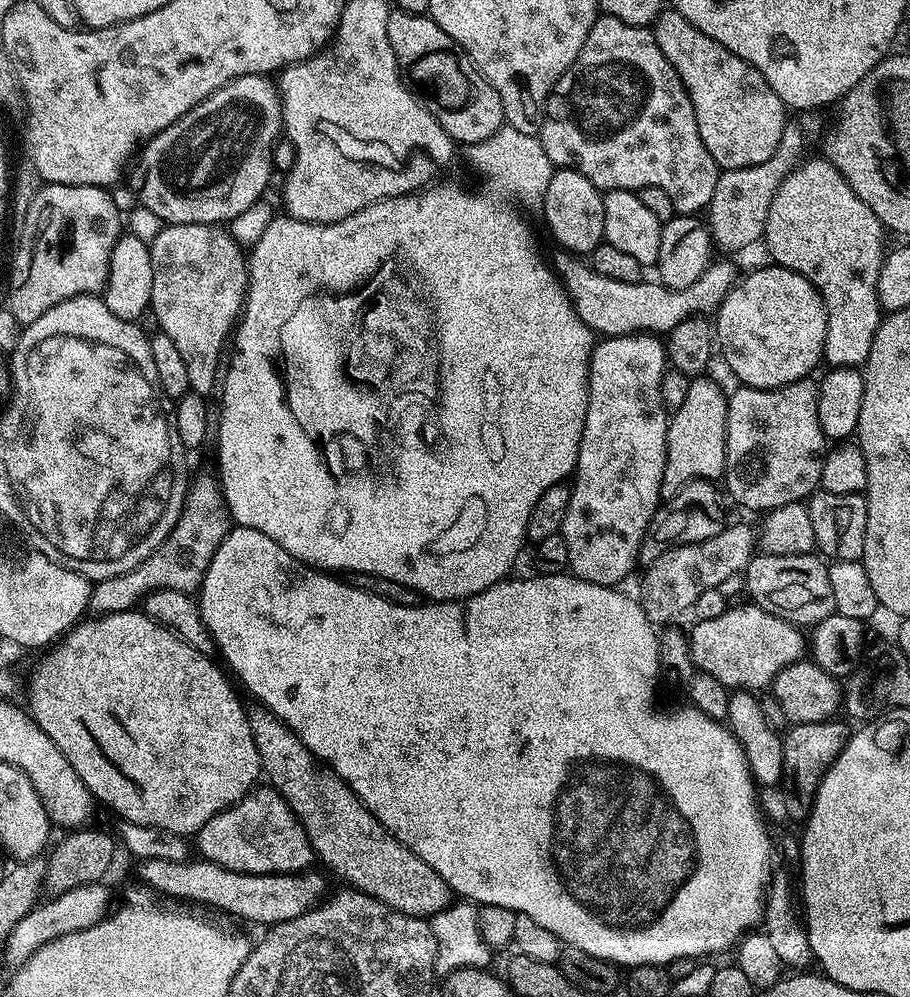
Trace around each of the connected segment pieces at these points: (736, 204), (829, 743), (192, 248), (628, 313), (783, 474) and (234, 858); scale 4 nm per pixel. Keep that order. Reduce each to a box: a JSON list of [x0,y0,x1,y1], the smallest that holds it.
[[706,122,804,253],[783,718,850,821],[150,224,248,397],[562,259,737,337],[723,378,826,514],[195,786,314,874]]

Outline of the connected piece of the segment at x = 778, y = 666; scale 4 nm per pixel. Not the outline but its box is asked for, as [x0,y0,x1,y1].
[688,602,806,690]

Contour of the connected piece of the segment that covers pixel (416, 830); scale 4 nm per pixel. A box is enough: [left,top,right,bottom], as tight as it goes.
[198,526,774,969]

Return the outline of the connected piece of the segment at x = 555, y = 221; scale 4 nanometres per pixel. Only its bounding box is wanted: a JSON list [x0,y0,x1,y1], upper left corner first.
[543,168,604,254]

